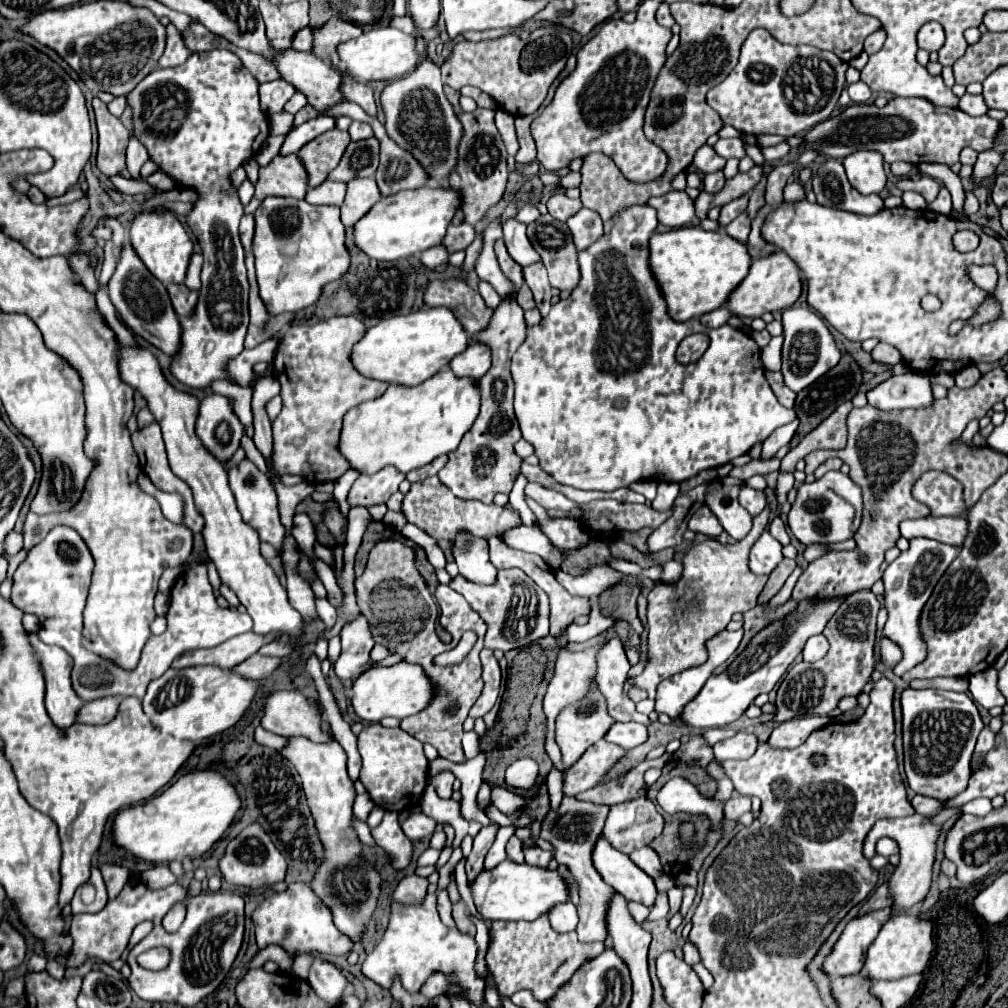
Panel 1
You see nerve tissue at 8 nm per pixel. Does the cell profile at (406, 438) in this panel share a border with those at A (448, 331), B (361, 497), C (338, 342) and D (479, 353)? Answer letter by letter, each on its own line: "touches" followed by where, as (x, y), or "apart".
A: touches (420, 382)
B: touches (383, 468)
C: touches (342, 422)
D: touches (460, 376)

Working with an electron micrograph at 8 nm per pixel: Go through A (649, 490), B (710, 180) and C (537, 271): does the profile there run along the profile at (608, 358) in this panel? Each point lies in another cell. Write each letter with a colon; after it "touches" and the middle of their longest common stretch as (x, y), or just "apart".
A: touches (642, 480)
B: apart
C: touches (548, 312)

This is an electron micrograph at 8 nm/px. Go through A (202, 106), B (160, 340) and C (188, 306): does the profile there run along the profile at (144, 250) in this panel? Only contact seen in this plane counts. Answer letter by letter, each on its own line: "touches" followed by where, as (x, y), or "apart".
A: touches (187, 229)
B: touches (145, 265)
C: touches (175, 283)

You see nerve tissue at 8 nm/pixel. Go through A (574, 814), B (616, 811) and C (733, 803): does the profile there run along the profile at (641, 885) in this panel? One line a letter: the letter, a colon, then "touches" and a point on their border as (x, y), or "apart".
A: touches (595, 867)
B: touches (613, 845)
C: apart

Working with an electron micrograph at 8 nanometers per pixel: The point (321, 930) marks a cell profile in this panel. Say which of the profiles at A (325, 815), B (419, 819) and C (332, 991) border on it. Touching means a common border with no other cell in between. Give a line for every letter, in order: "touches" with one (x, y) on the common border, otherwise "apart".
A: touches (320, 898)
B: apart
C: touches (322, 955)

